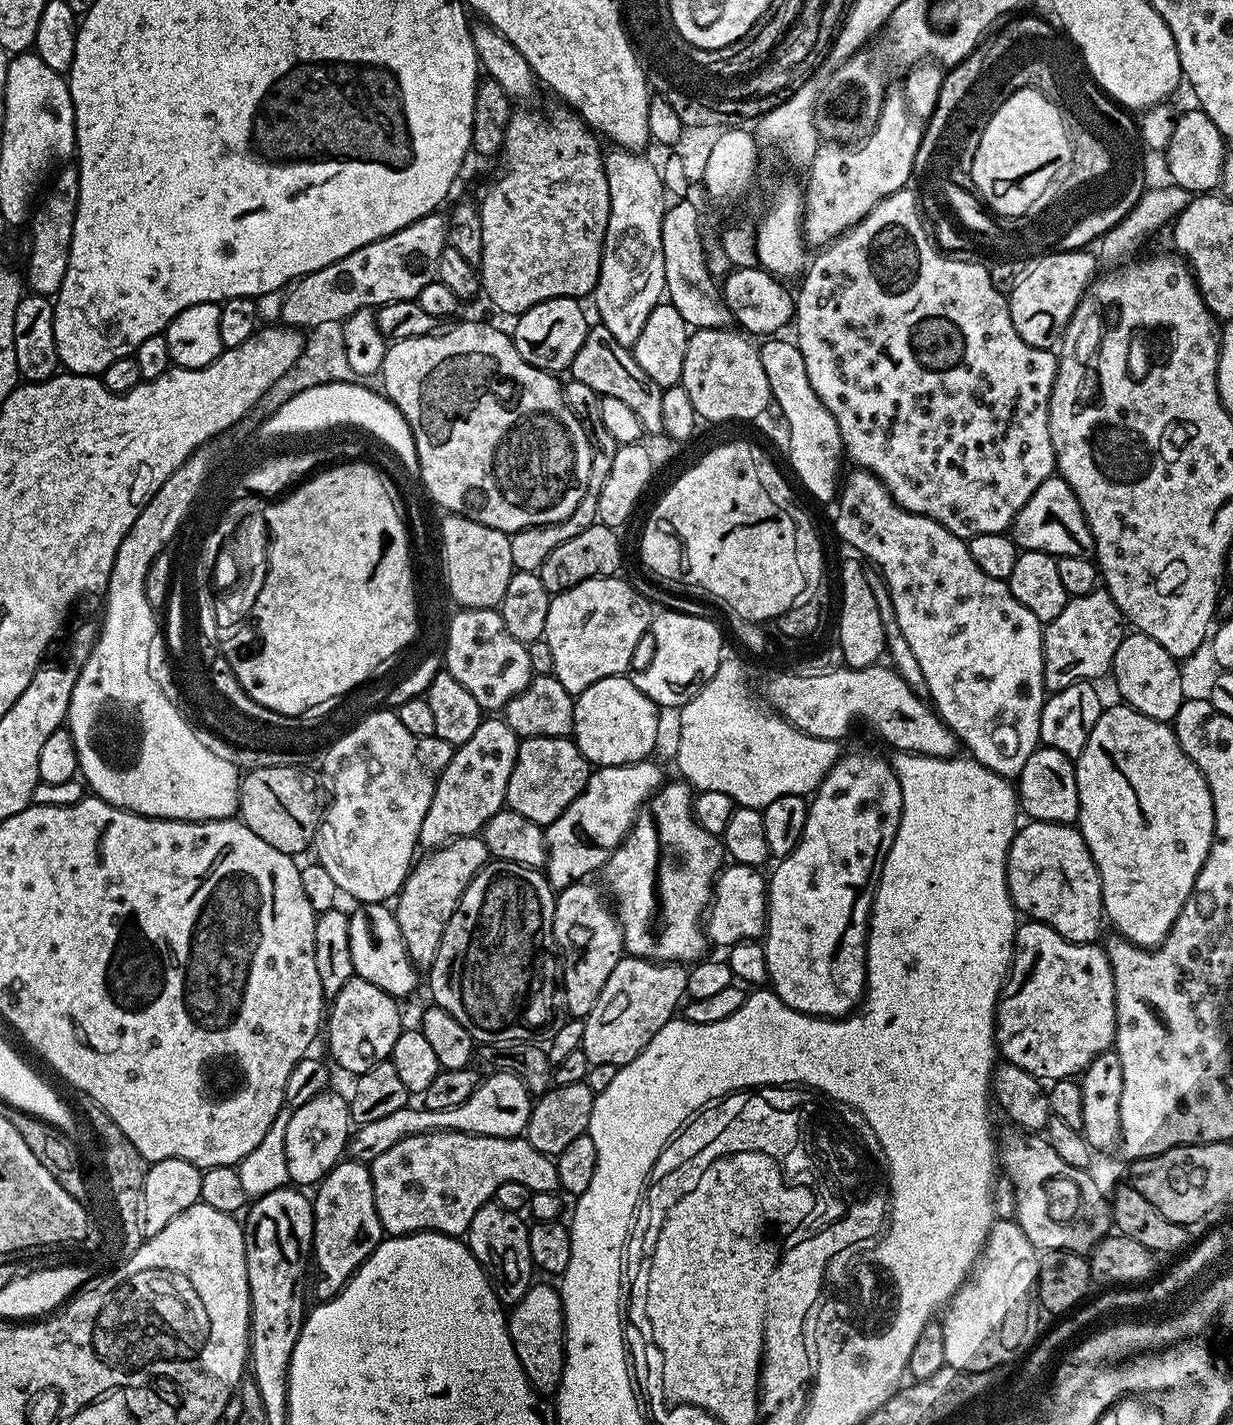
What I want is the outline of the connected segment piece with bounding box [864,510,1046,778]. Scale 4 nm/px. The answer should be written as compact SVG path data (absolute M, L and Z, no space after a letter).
M891 510L876 516L864 528L864 552L869 556L871 563L879 569L884 576L886 586L889 587L890 597L893 599L894 611L897 614L898 624L901 626L902 635L906 638L907 645L918 658L922 668L923 677L926 678L926 686L929 687L927 697L938 715L944 720L944 725L955 734L961 745L968 747L967 755L976 760L982 766L994 770L994 774L1005 778L1019 777L1022 766L1026 766L1026 758L1034 754L1040 744L1040 719L1042 718L1042 706L1046 699L1044 687L1044 629L1042 622L1014 598L1005 581L998 578L990 578L990 574L982 574L982 570L970 558L970 550L967 543L961 537L955 536L947 524L940 524L929 516L919 516L913 512L903 510Z

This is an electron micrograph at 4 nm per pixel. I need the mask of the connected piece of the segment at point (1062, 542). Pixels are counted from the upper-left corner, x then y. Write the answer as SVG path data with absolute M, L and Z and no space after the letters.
M1053 474L1030 494L1030 502L1018 510L1014 518L1010 535L1025 552L1045 552L1057 558L1073 556L1074 558L1092 558L1096 555L1094 534L1084 517L1082 506L1070 490L1070 486L1059 474Z

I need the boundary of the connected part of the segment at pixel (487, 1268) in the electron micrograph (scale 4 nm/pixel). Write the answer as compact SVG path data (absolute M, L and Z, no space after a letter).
M495 1202L481 1206L478 1214L470 1222L466 1233L468 1249L478 1258L494 1294L505 1306L514 1306L528 1293L534 1283L534 1265L530 1258L528 1241L529 1225L524 1224L524 1216L519 1212L508 1212Z

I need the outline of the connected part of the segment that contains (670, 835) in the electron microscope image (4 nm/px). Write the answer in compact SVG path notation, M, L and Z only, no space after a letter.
M665 783L648 797L647 804L641 808L635 824L628 831L628 837L616 847L602 869L610 896L612 891L616 919L620 921L624 935L625 953L643 960L696 962L705 955L706 928L702 917L712 903L712 890L726 860L721 837L702 830L694 818L693 789L687 783L679 783Z

